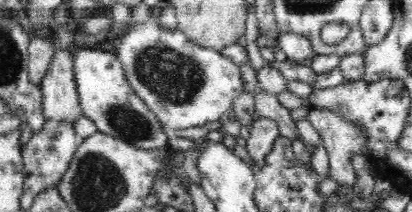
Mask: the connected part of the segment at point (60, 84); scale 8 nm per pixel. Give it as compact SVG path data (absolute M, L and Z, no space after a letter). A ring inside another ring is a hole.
M58 48L46 76L41 80L43 114L47 120L72 123L83 115L74 80L74 57L71 50Z

